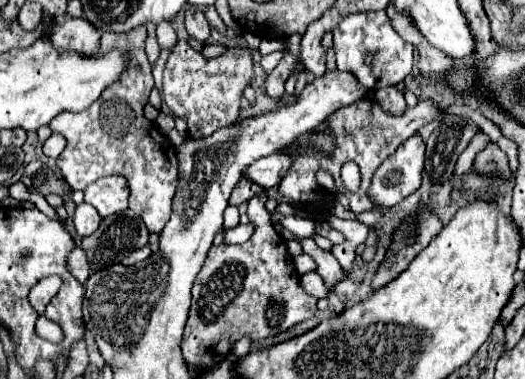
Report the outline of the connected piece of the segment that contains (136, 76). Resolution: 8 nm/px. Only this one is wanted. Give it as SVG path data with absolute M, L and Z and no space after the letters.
M137 27L123 37L115 33L103 35L97 55L105 55L119 47L129 55L129 65L89 109L79 113L65 111L57 115L49 127L67 140L56 164L71 189L85 189L107 175L123 175L129 181L129 209L143 219L151 233L161 233L171 215L171 201L177 187L177 157L169 139L161 135L143 115L143 105L153 89L151 63L145 55L145 39L145 27Z

